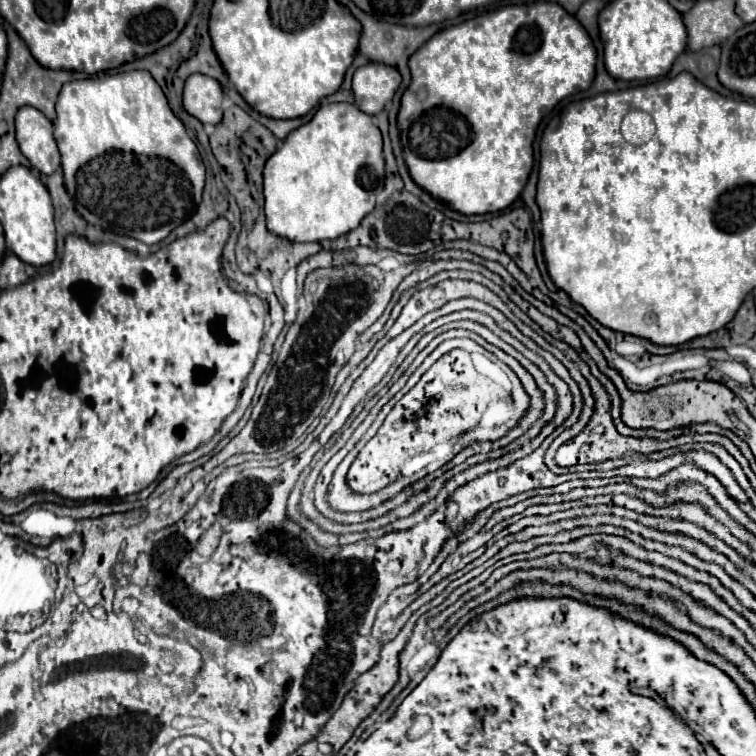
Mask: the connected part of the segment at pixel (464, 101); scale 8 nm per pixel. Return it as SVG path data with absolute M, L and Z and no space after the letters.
M535 1L524 7L516 7L516 5L502 7L498 11L490 11L486 15L478 15L474 19L468 19L464 23L438 31L408 61L412 81L410 81L406 93L402 95L402 107L398 113L400 141L402 141L404 161L408 165L410 177L414 179L416 185L420 185L424 191L428 191L434 199L446 203L450 209L454 209L458 213L476 215L476 213L494 213L494 211L506 209L520 197L520 193L528 181L528 175L532 171L532 165L534 165L532 141L534 141L538 123L542 121L542 117L548 111L552 111L556 107L558 101L562 101L564 97L568 97L576 91L584 91L590 87L590 83L594 79L594 65L596 65L596 49L594 49L586 29L574 19L574 15L566 13L558 3L550 1Z

